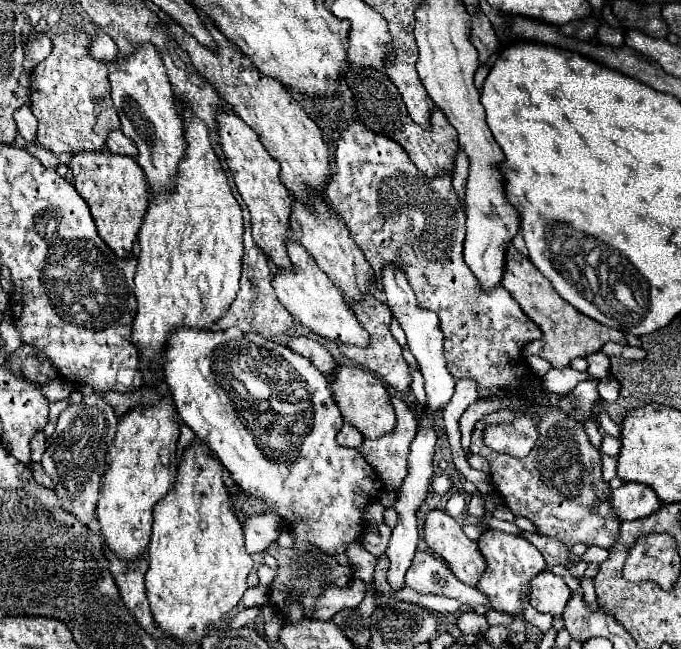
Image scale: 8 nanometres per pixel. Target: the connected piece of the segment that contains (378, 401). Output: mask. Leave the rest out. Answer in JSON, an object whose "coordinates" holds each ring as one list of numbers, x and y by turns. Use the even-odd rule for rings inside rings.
{"coordinates":[[339,365,331,383,331,391,335,393,335,399,341,407,343,419,347,423,353,423,367,439,379,439,381,435,387,435,395,429,395,409,391,403,391,397,387,393,387,387,381,379,367,373,361,367,345,367]]}

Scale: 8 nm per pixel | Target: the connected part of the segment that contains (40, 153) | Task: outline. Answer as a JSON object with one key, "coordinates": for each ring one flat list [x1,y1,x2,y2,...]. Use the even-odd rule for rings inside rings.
{"coordinates":[[27,145,27,151,31,153,31,155,35,155,41,163,43,163,43,167,47,167,47,169,57,169,57,165,59,165,59,159,57,159,57,155,53,155,51,151,47,151,47,149,43,149,43,147,39,147,39,145]]}

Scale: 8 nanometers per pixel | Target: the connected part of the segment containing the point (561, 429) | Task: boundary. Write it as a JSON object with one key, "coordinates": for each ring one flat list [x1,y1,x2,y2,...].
{"coordinates":[[535,407,535,409,541,415,539,441,527,457,515,459,511,455,497,453,483,443,483,431,489,425,503,425,503,423,513,419,513,413,505,413,505,411,491,413,475,423,475,429,471,433,471,453,487,459,487,463,491,465,491,483,493,483,495,491,501,495,501,499,511,509,511,513,515,517,527,517,537,527,537,533,547,535,547,537,555,537,567,547,571,547,575,543,583,543,587,547,597,545,603,549,611,549,617,543,621,519,617,517,617,513,611,507,611,487,601,477,599,451,589,443,585,429,579,423,575,423,573,419,569,419,565,413,561,413,559,409,547,409,547,411,541,407]]}

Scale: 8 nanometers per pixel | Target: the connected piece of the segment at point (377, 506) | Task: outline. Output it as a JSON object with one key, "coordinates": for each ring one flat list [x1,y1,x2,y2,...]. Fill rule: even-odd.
{"coordinates":[[375,501,375,503,371,503,371,505,363,511,363,517,365,517,365,521,367,521,369,525,379,525,379,523,383,521,383,513,385,513,385,507,383,507,379,501]]}

